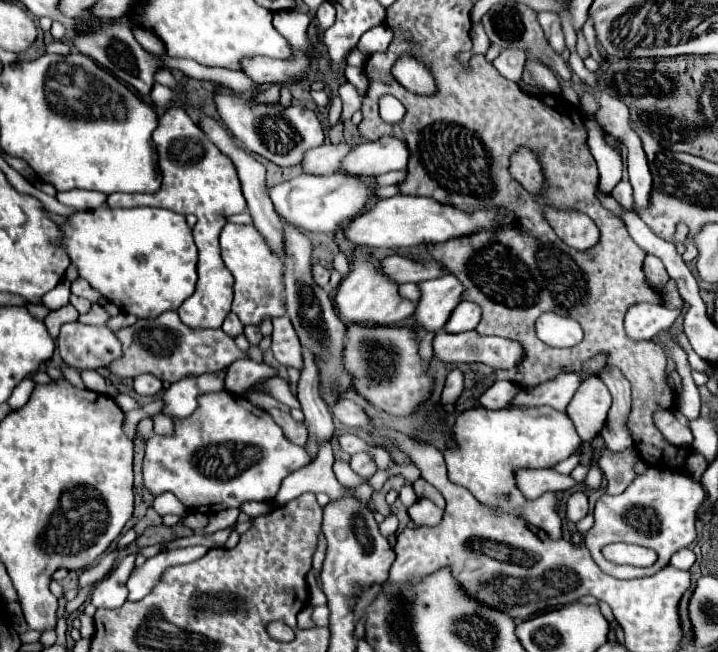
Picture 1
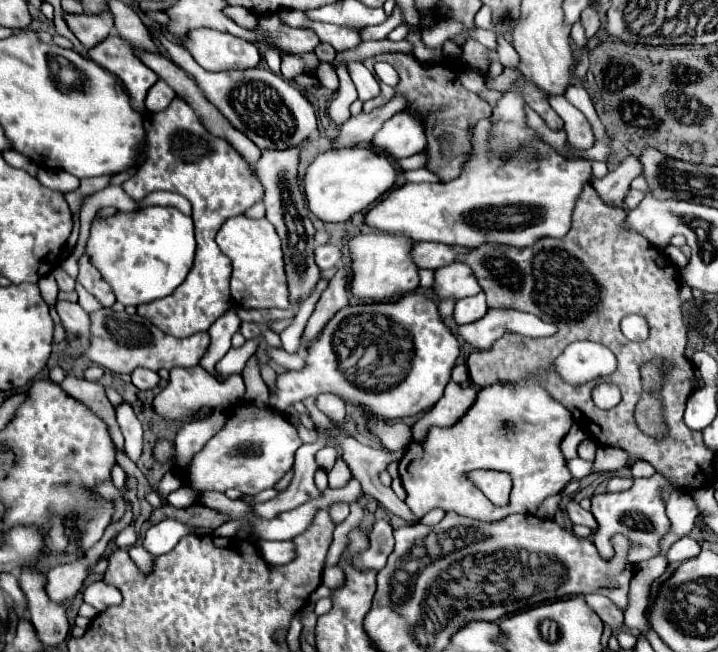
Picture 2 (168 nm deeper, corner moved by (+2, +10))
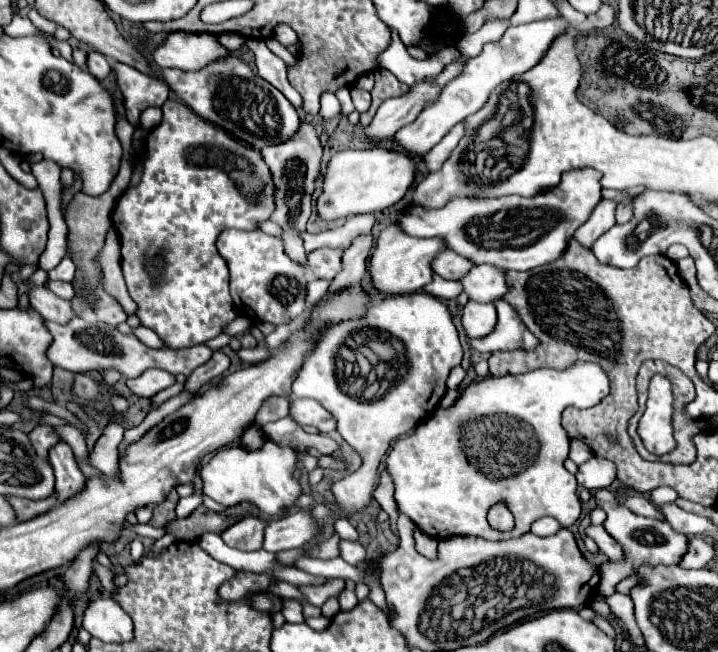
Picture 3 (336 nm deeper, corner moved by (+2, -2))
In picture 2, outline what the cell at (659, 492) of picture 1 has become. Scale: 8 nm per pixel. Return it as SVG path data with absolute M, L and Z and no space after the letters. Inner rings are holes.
M656 472L650 478L634 478L632 488L628 488L624 492L604 492L604 494L592 496L592 514L598 522L598 528L592 534L592 542L598 548L602 558L612 558L614 556L610 536L616 534L616 532L628 536L632 542L638 544L628 554L630 562L640 564L644 560L650 560L650 558L658 556L658 552L660 552L658 542L670 528L670 522L668 522L666 512L664 512L666 504L664 504L664 496L662 496L662 490L668 488L668 486L672 486L670 480L664 474Z

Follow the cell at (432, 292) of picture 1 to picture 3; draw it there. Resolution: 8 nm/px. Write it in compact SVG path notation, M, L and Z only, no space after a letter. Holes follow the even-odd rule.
M490 264L474 266L460 282L464 284L464 292L470 296L470 300L478 302L496 302L508 292L506 272Z

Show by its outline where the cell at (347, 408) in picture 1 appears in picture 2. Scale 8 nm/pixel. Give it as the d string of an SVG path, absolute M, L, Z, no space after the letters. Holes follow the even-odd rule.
M318 394L316 396L316 406L332 422L342 422L346 418L346 402L340 396L336 396L336 394Z

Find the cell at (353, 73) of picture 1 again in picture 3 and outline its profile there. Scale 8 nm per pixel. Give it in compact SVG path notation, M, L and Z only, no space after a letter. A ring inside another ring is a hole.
M352 88L350 94L352 94L352 102L358 112L366 112L370 108L370 92L360 90L360 88Z

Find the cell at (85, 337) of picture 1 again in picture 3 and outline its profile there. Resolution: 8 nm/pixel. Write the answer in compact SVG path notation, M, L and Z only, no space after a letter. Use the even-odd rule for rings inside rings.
M32 286L28 290L28 300L30 300L32 308L44 320L66 324L70 318L74 318L70 302L64 300L64 298L60 298L60 296L56 296L54 292L50 292L46 286Z

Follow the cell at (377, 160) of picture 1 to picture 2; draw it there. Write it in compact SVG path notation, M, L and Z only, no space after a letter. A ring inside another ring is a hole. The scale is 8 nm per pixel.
M398 112L382 124L380 132L372 138L372 144L378 150L388 152L392 158L414 156L424 150L426 144L422 120L410 112Z

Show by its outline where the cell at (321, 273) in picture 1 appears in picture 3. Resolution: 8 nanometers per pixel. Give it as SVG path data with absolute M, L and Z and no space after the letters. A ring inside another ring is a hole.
M320 248L310 252L308 266L316 278L332 280L342 270L342 248Z

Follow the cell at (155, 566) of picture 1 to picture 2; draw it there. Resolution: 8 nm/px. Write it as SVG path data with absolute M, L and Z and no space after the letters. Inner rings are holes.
M136 544L136 546L128 548L128 554L130 554L130 558L134 560L134 564L138 566L138 570L140 570L144 576L148 576L148 574L152 572L156 556L152 556L152 554L150 554L150 552L148 552L144 546Z

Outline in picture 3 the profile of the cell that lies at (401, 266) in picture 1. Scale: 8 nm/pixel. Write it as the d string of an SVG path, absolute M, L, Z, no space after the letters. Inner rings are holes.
M444 250L442 254L436 256L436 260L432 262L432 268L436 274L440 274L442 278L446 280L460 280L464 278L474 266L472 266L472 260L456 254L456 252L450 252L450 250Z

